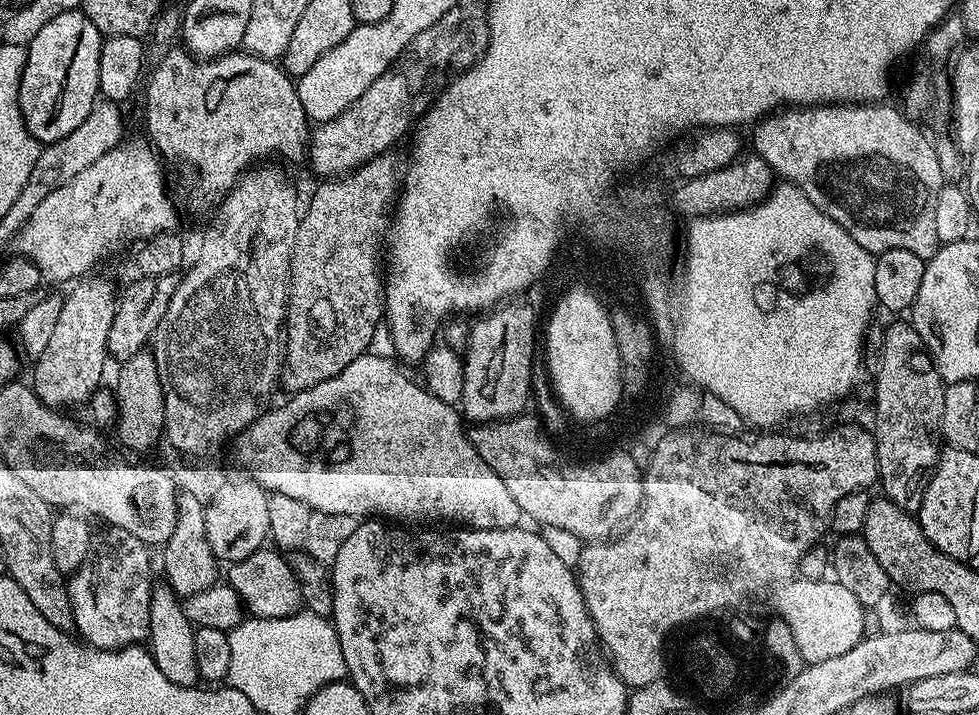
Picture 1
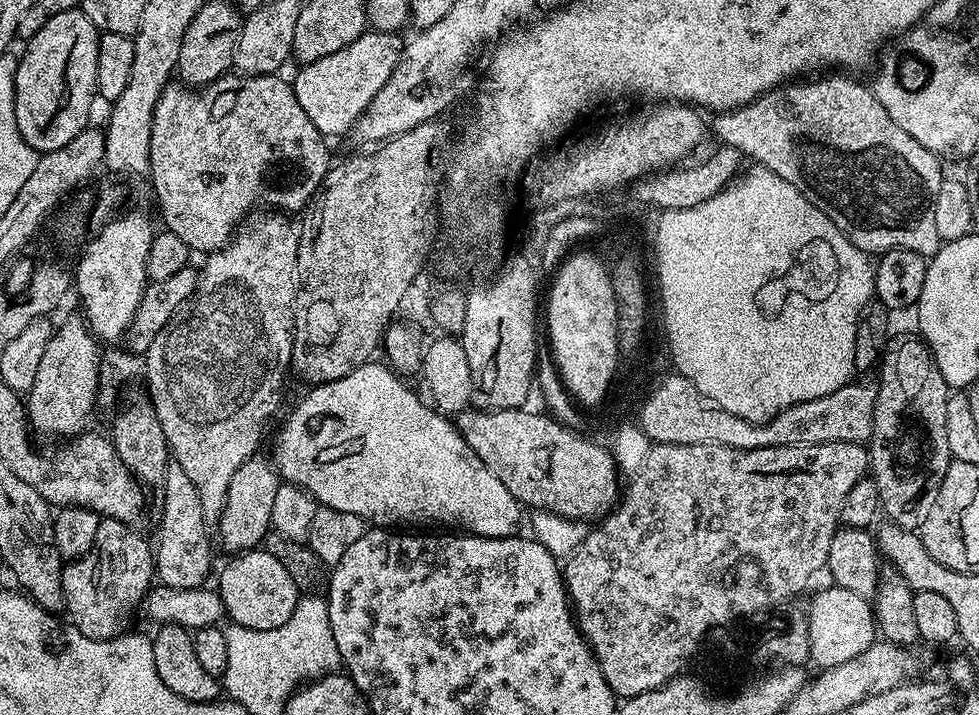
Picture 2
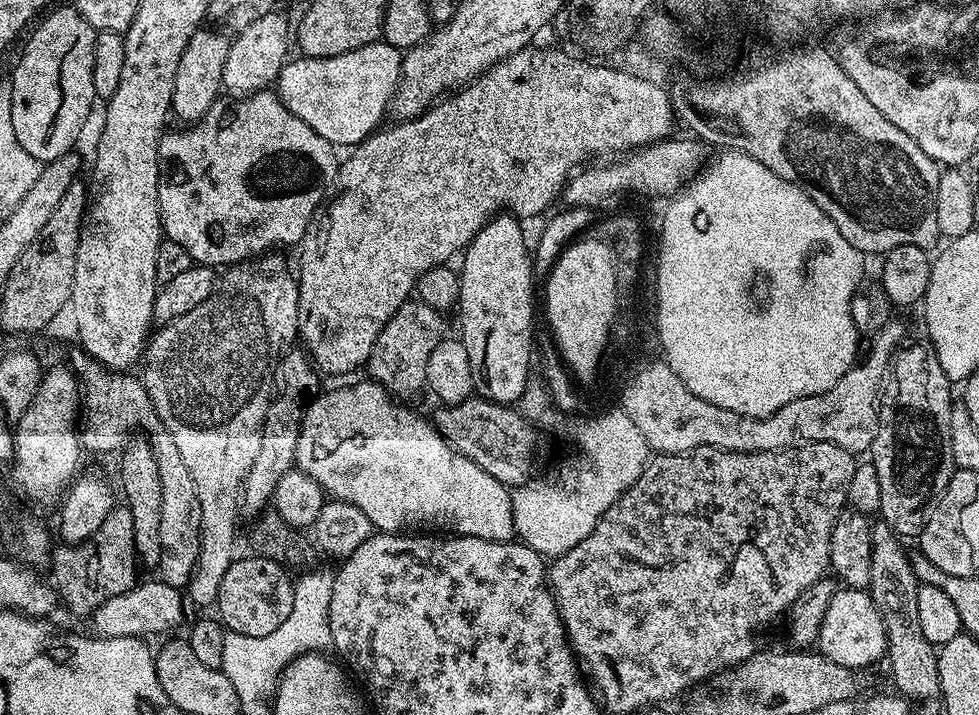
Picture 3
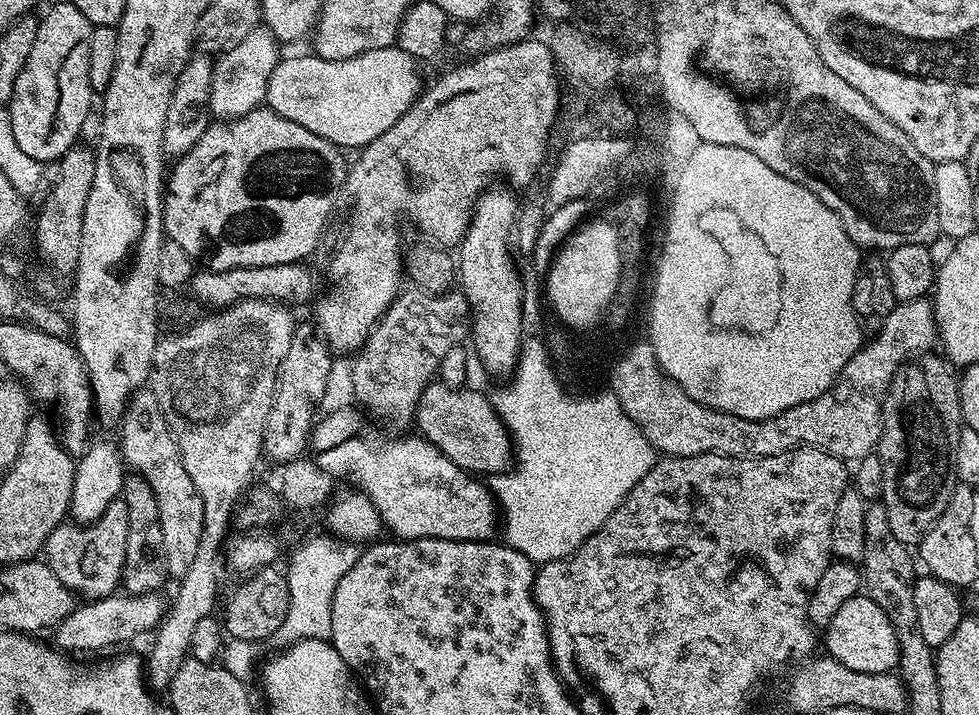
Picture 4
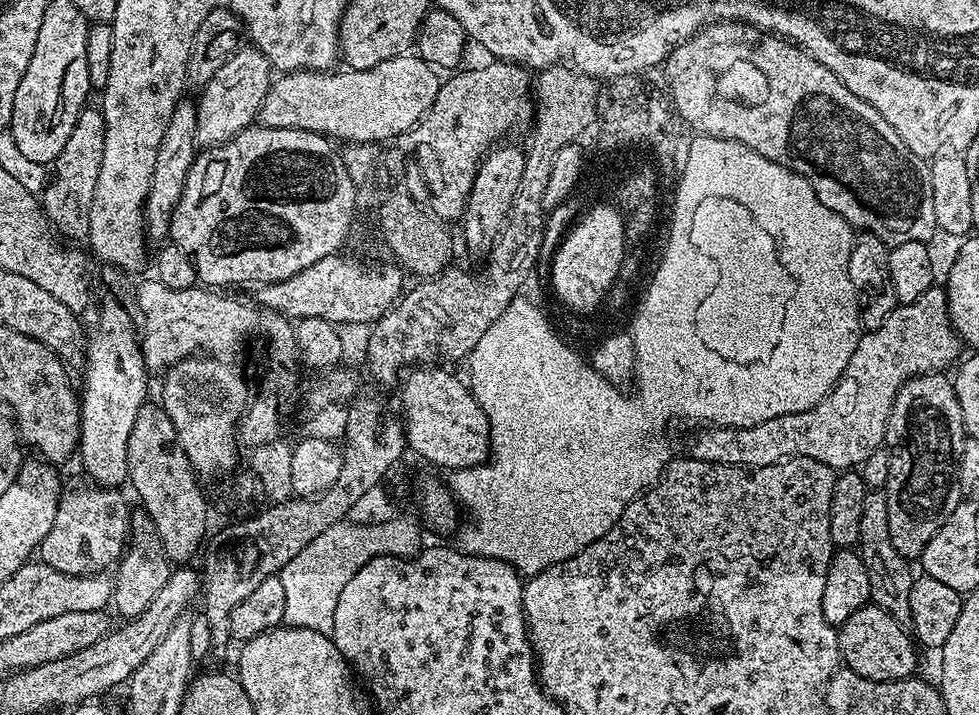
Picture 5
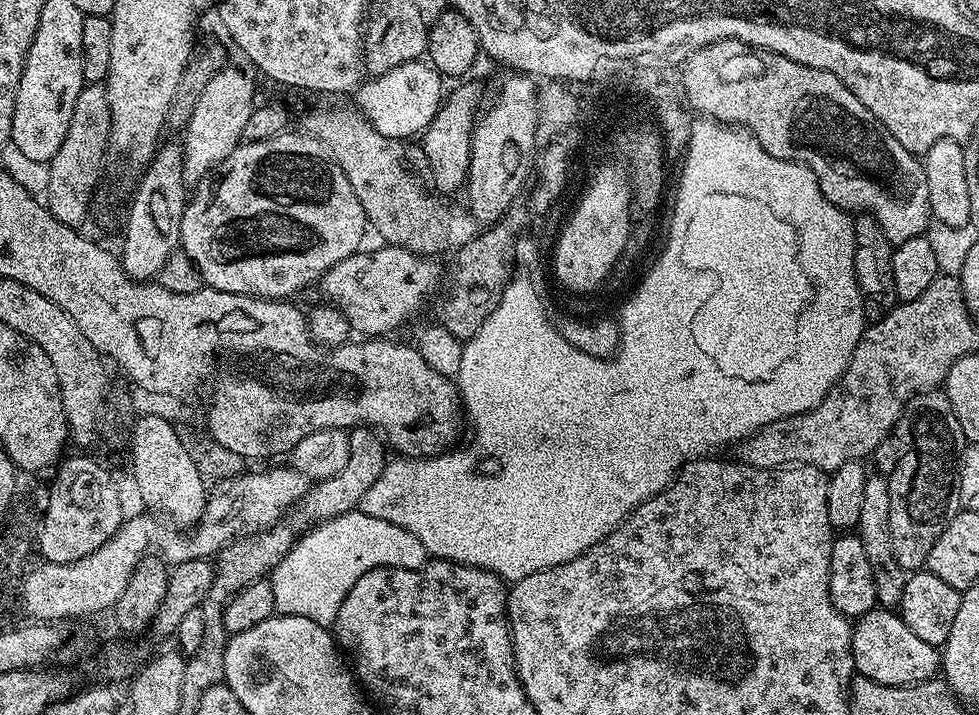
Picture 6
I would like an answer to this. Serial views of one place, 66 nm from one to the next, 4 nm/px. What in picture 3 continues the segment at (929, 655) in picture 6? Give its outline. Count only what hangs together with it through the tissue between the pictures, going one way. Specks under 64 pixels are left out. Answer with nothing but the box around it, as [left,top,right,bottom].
[818,586,888,670]

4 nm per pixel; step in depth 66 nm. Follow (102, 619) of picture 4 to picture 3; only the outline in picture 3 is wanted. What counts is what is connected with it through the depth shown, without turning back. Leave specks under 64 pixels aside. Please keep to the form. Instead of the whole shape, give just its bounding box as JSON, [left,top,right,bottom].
[90,578,186,638]

